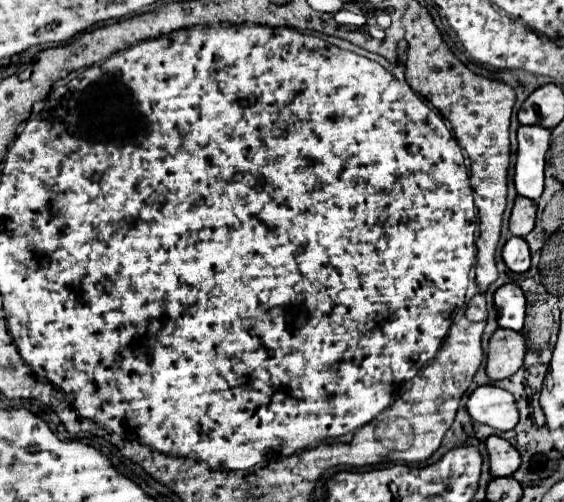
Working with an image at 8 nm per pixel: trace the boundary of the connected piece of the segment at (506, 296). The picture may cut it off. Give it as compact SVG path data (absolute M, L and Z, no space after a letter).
M505 284L495 292L495 308L501 328L521 332L525 318L525 296L517 284Z

